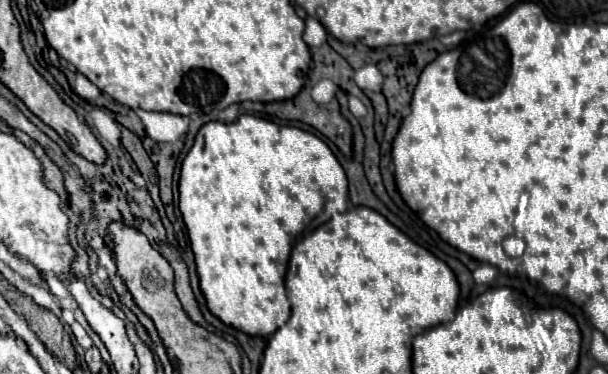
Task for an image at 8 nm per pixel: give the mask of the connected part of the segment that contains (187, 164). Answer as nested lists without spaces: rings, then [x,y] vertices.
[[[242,114],[236,122],[224,124],[224,122],[208,122],[204,124],[196,138],[194,138],[194,146],[190,148],[190,152],[186,154],[184,162],[182,162],[182,170],[180,170],[180,182],[178,182],[178,192],[180,192],[180,212],[182,212],[182,220],[188,228],[188,238],[190,238],[190,248],[194,252],[194,262],[196,262],[196,272],[200,278],[200,290],[206,298],[206,308],[220,318],[226,326],[232,326],[248,336],[270,336],[274,334],[280,326],[286,324],[286,320],[290,318],[290,302],[286,296],[286,288],[284,288],[284,274],[288,268],[288,258],[290,258],[290,250],[294,246],[294,240],[300,236],[300,232],[322,213],[322,222],[325,222],[336,212],[346,212],[348,208],[348,180],[346,174],[342,170],[342,166],[338,164],[336,156],[332,154],[332,150],[326,146],[326,142],[322,142],[318,136],[294,128],[294,126],[278,126],[274,122],[250,116],[250,114]]]

